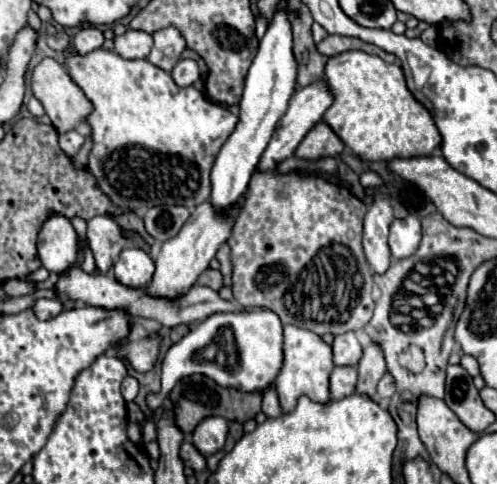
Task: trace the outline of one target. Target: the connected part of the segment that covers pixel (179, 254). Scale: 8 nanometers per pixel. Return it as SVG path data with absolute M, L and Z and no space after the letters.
M207 201L201 203L193 211L193 215L187 219L179 235L161 245L161 251L155 257L153 281L145 287L147 295L149 297L183 297L183 293L187 293L187 289L191 289L191 285L197 283L197 277L209 267L209 261L215 257L219 245L227 241L239 207L241 207L241 201L227 215L221 217L221 215L215 215L213 207Z

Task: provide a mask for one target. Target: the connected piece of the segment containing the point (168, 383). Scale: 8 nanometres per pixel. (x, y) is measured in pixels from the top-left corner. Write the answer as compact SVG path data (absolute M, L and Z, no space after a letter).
M245 309L235 313L213 313L201 323L195 323L191 331L173 343L161 364L161 391L149 394L147 403L151 410L162 404L175 383L193 373L207 375L221 387L233 387L237 391L257 391L271 385L283 363L283 325L279 317L269 309Z

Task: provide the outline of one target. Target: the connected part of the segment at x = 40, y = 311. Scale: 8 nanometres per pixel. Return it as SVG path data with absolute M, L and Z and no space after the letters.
M37 299L33 305L33 313L39 321L51 319L63 311L63 305L57 299Z

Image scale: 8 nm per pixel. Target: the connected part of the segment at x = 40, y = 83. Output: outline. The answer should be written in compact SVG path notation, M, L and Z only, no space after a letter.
M45 57L39 65L35 65L35 69L31 71L31 93L35 99L41 101L41 105L45 107L45 113L49 115L53 127L59 133L71 131L75 129L79 123L83 123L85 115L91 111L91 103L89 99L83 95L83 91L69 79L67 71L63 69L63 65L59 65L55 59Z

